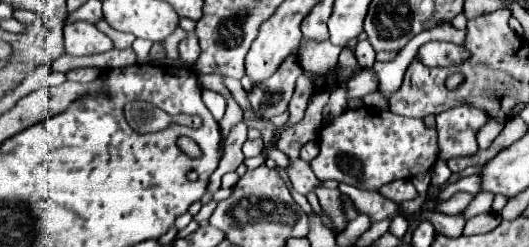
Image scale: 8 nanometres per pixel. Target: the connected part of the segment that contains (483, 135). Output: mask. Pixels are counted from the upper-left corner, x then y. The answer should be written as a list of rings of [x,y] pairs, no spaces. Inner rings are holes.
[[[489,119],[487,125],[477,133],[477,143],[479,143],[479,147],[481,147],[481,149],[487,149],[487,147],[491,145],[491,141],[501,133],[501,129],[503,129],[503,123],[497,123],[497,121]]]

